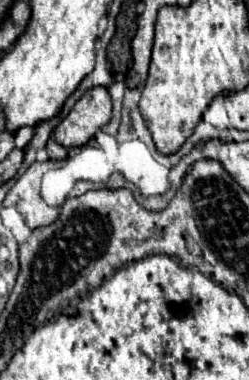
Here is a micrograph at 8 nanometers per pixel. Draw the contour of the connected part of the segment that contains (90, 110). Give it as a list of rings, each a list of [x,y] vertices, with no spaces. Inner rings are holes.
[[[92,88],[82,96],[70,114],[56,126],[56,142],[64,148],[86,146],[112,118],[112,98],[106,88]]]

